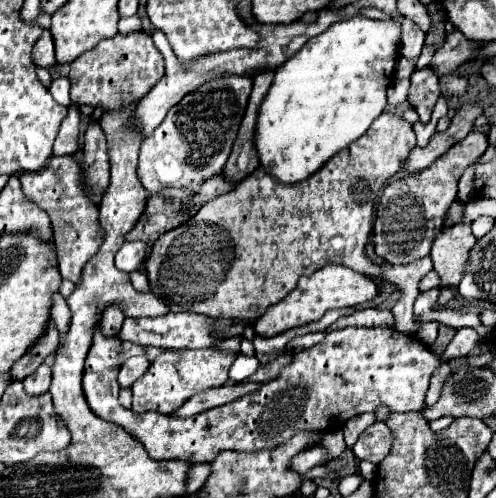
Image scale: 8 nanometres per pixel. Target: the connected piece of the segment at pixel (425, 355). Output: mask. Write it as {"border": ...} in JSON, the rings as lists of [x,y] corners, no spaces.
{"border":[[[98,320],[96,336],[92,338],[92,348],[88,350],[84,364],[82,388],[92,412],[96,412],[96,416],[104,420],[116,422],[126,432],[130,432],[136,440],[144,444],[148,456],[152,456],[154,460],[186,460],[194,464],[206,464],[212,462],[222,450],[272,450],[296,436],[300,430],[338,430],[350,418],[364,412],[374,412],[380,404],[386,404],[392,412],[422,410],[424,396],[436,368],[442,362],[468,356],[478,340],[480,336],[474,328],[460,328],[454,340],[448,344],[446,352],[442,356],[434,356],[432,350],[428,350],[418,338],[396,332],[394,328],[350,326],[328,332],[322,344],[294,354],[294,362],[288,364],[278,378],[264,382],[262,386],[252,382],[242,386],[226,384],[222,388],[212,388],[192,396],[172,416],[166,416],[156,412],[134,414],[132,410],[126,410],[120,404],[120,386],[116,380],[118,370],[122,366],[122,360],[118,358],[120,340],[114,336],[104,336],[100,332]]]}

